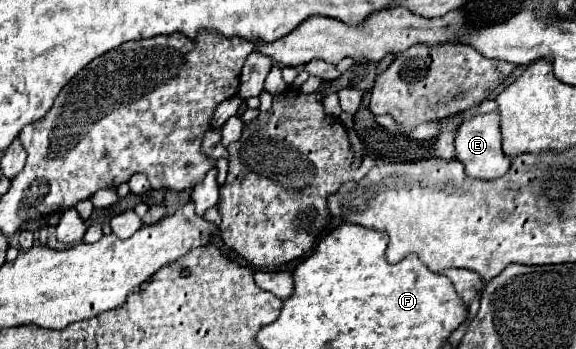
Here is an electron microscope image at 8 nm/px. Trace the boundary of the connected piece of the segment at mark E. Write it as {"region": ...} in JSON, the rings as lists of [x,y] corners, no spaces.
{"region":[[[485,113],[477,115],[467,123],[461,123],[457,137],[455,137],[455,149],[457,159],[465,165],[467,175],[477,179],[497,179],[503,177],[503,173],[509,171],[511,159],[501,149],[501,131],[499,131],[499,113]]]}

